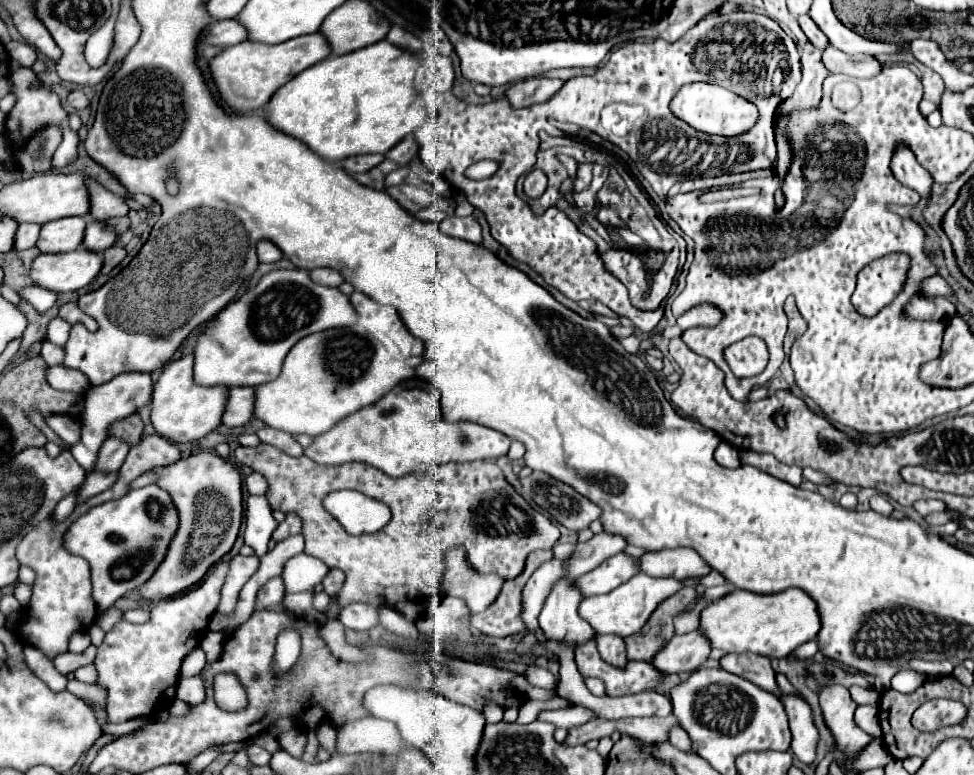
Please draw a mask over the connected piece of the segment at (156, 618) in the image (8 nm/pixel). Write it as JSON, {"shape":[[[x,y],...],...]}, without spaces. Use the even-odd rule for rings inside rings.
{"shape":[[[217,562],[215,566],[209,568],[209,572],[205,574],[203,582],[197,588],[193,588],[185,594],[167,598],[167,600],[159,600],[157,604],[153,604],[149,622],[131,624],[127,620],[121,620],[117,626],[113,626],[111,632],[105,634],[103,644],[97,648],[95,668],[97,668],[97,674],[99,674],[97,686],[101,686],[107,692],[109,722],[117,724],[117,722],[127,722],[127,720],[135,720],[135,718],[147,718],[155,712],[157,704],[159,704],[159,710],[163,710],[175,700],[181,662],[195,646],[199,646],[199,640],[201,640],[203,632],[207,630],[209,618],[213,616],[217,602],[219,602],[219,590],[223,586],[225,572],[227,572],[227,564]]]}

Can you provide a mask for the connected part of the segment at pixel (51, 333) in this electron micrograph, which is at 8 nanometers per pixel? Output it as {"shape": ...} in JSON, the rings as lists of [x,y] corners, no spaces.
{"shape":[[[55,318],[49,322],[46,338],[51,344],[57,344],[61,348],[65,348],[65,342],[69,340],[69,330],[71,330],[71,324],[61,320],[61,318]]]}

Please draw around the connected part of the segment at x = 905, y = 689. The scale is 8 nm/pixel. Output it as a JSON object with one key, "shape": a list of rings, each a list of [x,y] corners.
{"shape":[[[899,670],[899,672],[893,676],[891,686],[893,686],[893,690],[899,690],[899,692],[903,692],[903,694],[909,694],[909,692],[917,690],[925,680],[927,680],[925,674],[919,674],[919,672],[915,672],[915,670]]]}

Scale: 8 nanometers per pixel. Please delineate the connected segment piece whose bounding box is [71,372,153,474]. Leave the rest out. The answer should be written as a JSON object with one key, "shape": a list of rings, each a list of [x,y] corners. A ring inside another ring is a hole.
{"shape":[[[123,372],[101,386],[89,388],[89,392],[85,394],[85,412],[81,416],[81,442],[71,448],[73,458],[85,468],[87,474],[95,464],[97,450],[99,450],[101,442],[107,438],[109,424],[137,412],[143,406],[147,406],[151,400],[151,386],[153,386],[153,382],[151,382],[151,376],[147,372]]]}

